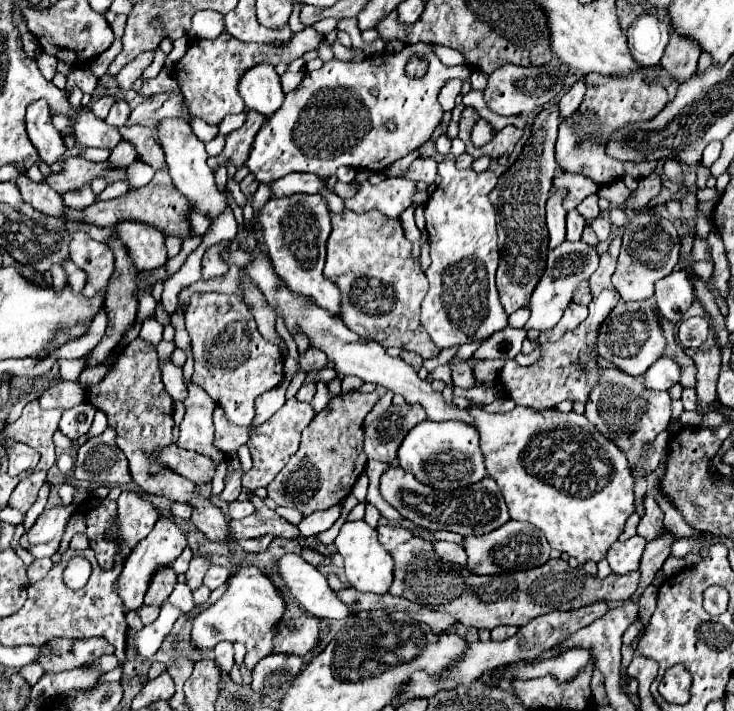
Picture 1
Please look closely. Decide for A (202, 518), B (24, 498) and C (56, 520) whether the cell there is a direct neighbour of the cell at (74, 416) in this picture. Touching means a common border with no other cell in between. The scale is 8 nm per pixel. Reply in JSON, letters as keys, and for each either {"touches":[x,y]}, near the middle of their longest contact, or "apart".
{"A":{"touches":[91,404]},"B":"apart","C":"apart"}

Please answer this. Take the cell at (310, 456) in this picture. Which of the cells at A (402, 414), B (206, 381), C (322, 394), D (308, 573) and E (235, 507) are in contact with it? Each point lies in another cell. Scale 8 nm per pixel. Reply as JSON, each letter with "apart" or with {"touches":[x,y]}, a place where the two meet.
{"A":{"touches":[363,443]},"B":"apart","C":{"touches":[323,409]},"D":"apart","E":"apart"}

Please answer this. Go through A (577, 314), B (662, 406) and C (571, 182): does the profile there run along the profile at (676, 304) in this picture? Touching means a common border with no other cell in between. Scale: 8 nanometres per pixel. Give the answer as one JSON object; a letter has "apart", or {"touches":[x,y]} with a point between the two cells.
{"A":"apart","B":"apart","C":"apart"}

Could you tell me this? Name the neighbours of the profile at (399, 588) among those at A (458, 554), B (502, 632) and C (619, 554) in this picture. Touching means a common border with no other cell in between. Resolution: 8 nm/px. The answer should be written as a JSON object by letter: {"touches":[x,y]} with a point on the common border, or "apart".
{"A":{"touches":[443,559]},"B":{"touches":[497,625]},"C":{"touches":[624,573]}}

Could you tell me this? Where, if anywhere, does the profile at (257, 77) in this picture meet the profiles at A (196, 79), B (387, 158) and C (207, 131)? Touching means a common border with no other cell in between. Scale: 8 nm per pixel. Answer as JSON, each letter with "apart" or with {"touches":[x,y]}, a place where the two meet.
{"A":{"touches":[245,73]},"B":{"touches":[278,108]},"C":"apart"}

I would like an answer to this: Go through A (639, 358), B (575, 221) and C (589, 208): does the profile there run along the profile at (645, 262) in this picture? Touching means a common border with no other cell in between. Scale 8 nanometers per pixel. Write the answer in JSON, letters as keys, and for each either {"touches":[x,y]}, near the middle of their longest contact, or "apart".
{"A":{"touches":[636,300]},"B":"apart","C":"apart"}

